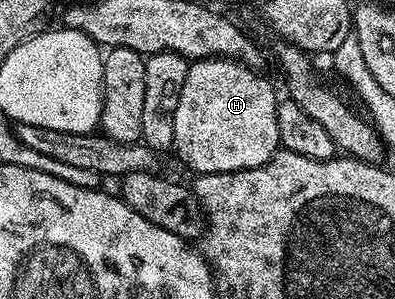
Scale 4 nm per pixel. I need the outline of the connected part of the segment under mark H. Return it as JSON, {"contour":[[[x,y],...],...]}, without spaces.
{"contour":[[[228,58],[191,61],[188,76],[184,76],[184,88],[180,88],[180,104],[176,104],[174,150],[184,165],[194,169],[195,175],[260,168],[278,153],[280,128],[276,124],[276,112],[280,98],[274,95],[273,84],[258,74],[261,73],[257,69]]]}

